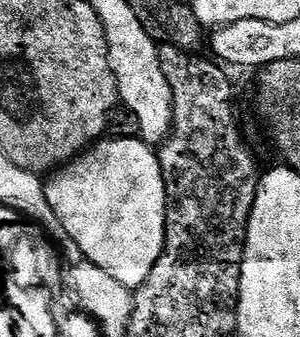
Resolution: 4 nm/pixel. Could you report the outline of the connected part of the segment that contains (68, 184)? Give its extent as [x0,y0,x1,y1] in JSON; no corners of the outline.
[44,138,166,290]

